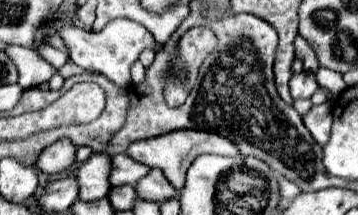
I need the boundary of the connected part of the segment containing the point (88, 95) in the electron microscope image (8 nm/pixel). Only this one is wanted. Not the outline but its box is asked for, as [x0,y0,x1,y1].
[35,83,105,133]

